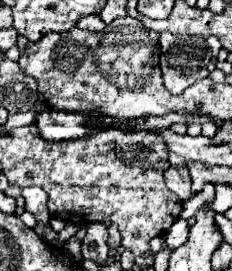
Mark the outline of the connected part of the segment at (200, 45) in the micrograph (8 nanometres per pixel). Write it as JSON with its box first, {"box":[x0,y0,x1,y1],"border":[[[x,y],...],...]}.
{"box":[159,34,211,94],"border":[[[159,34],[161,44],[161,72],[165,88],[171,94],[183,94],[185,88],[209,76],[207,64],[211,50],[199,36],[173,36]]]}

